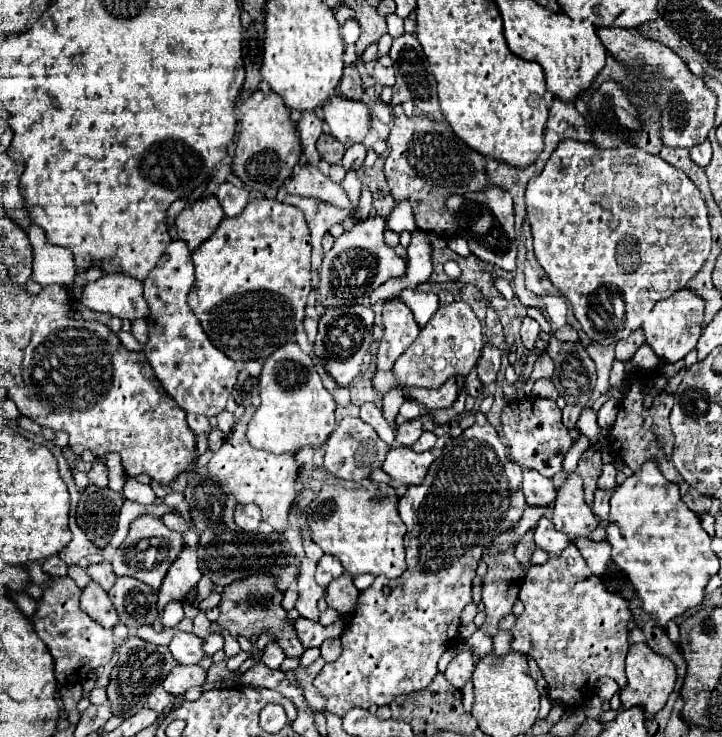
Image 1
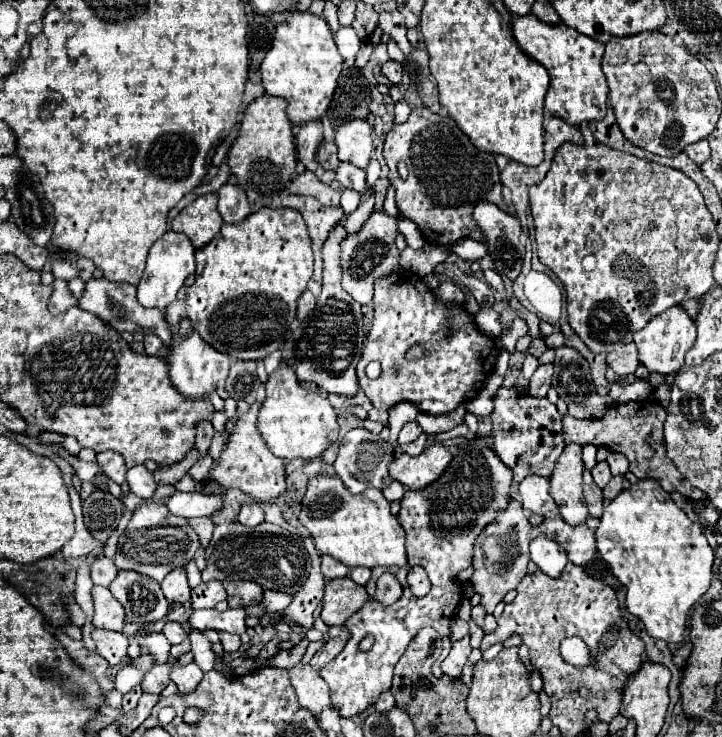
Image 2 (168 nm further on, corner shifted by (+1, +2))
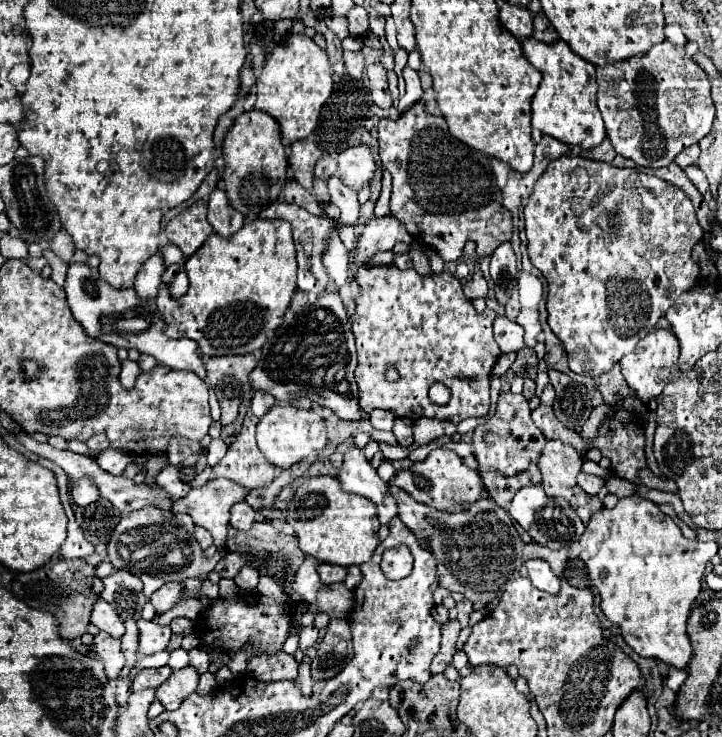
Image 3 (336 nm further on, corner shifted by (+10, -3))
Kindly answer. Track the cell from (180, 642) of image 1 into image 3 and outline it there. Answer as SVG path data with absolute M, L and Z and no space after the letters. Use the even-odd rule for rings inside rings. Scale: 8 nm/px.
M138 619L138 629L140 629L140 643L138 643L138 651L144 655L152 655L158 651L164 651L170 643L170 627L158 625L154 621L144 621Z

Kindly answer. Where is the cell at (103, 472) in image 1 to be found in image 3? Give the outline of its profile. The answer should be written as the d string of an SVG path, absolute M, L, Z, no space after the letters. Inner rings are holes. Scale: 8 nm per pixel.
M106 449L106 451L102 451L102 453L96 457L96 461L98 461L98 465L100 465L104 471L108 471L108 473L112 473L112 475L122 475L122 471L126 469L126 465L130 463L130 455L118 453L118 451L114 451L114 449Z

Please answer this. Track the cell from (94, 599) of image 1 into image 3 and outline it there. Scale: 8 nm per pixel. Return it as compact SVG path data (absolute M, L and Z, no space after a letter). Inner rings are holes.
M104 599L96 601L96 605L92 609L90 623L96 625L100 631L110 633L112 637L122 637L124 635L124 623L120 621L118 613Z

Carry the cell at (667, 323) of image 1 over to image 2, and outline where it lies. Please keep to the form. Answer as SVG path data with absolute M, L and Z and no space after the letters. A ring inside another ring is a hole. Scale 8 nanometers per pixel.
M673 306L663 314L655 316L643 330L635 332L633 338L639 352L639 364L655 374L675 374L683 368L683 356L695 342L695 322L681 306Z

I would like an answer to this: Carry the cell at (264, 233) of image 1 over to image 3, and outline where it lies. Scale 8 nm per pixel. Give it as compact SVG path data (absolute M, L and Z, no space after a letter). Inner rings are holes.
M254 219L244 223L242 229L230 237L212 233L206 243L186 259L186 273L190 279L188 291L182 297L172 297L167 285L160 286L156 305L164 319L164 333L172 339L194 339L208 357L256 353L266 343L266 333L274 331L284 321L284 313L296 291L296 269L296 249L288 221Z

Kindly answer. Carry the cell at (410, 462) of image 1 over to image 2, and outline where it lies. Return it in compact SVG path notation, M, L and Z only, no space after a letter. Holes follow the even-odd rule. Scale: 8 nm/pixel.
M433 444L415 458L399 454L391 462L389 472L391 478L401 482L407 490L423 490L447 470L447 464L451 464L451 460L453 454L443 444Z

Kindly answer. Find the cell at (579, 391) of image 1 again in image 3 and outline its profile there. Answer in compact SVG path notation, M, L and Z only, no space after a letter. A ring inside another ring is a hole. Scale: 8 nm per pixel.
M556 369L548 371L550 383L556 389L554 413L556 417L570 429L582 429L586 419L592 413L592 403L588 399L588 391L584 385L576 385L566 373Z

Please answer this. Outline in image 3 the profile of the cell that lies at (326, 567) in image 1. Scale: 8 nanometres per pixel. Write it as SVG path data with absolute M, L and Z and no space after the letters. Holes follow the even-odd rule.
M320 563L318 565L318 575L322 579L322 583L330 585L330 583L340 583L346 577L346 569L342 569L340 565L330 565L330 563Z

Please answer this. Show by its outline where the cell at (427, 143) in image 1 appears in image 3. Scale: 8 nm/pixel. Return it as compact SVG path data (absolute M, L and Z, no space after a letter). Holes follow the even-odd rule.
M422 103L412 105L396 121L380 119L378 155L382 167L390 171L394 181L392 197L390 197L390 215L402 221L402 225L420 245L438 251L438 255L444 261L458 261L462 257L462 247L466 241L474 241L478 255L486 257L492 255L502 241L508 241L512 237L512 213L502 205L498 209L498 189L496 189L496 197L492 197L494 175L490 169L490 157L466 147L456 137L450 139L450 131L444 117L426 113Z

